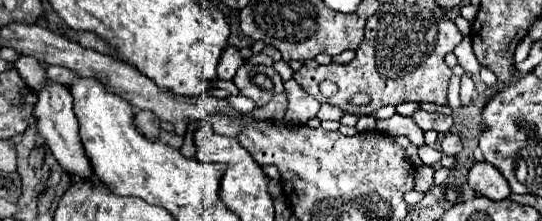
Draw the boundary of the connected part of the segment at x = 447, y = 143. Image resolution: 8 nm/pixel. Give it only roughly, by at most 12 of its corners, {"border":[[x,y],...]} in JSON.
{"border":[[447,133],[441,141],[443,155],[461,153],[459,137]]}

